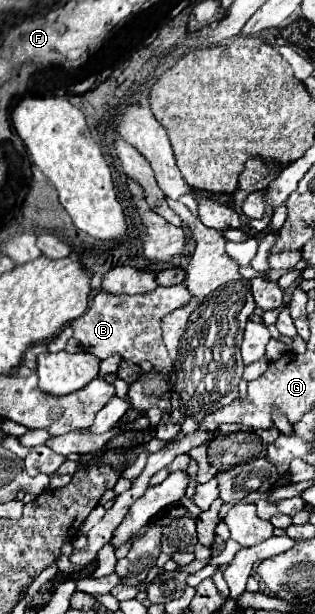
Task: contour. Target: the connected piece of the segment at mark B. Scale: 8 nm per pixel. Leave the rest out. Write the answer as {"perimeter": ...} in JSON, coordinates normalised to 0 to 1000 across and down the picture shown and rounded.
{"perimeter":[[[559,463],[559,466],[502,466],[495,472],[470,476],[470,479],[349,479],[317,472],[279,505],[241,518],[222,531],[235,537],[235,550],[254,557],[254,564],[286,573],[305,577],[317,586],[343,583],[349,577],[375,573],[387,583],[444,593],[451,586],[476,586],[483,596],[495,603],[514,603],[521,609],[540,603],[546,586],[527,573],[521,554],[514,554],[514,534],[508,534],[508,518],[527,515],[533,508],[546,508],[559,498],[584,498],[603,489],[603,476],[590,472],[584,463]]]}

